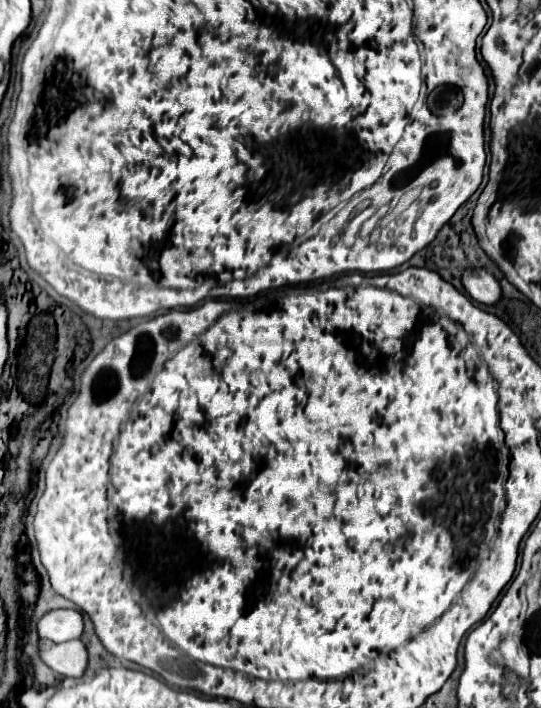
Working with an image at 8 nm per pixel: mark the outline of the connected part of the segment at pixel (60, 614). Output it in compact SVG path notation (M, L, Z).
M51 610L37 622L37 634L53 642L81 638L83 618L77 610Z

